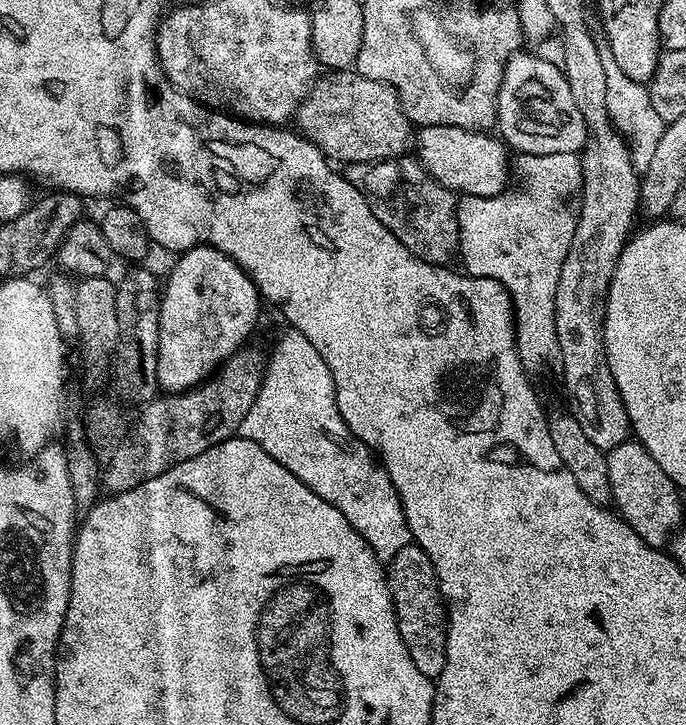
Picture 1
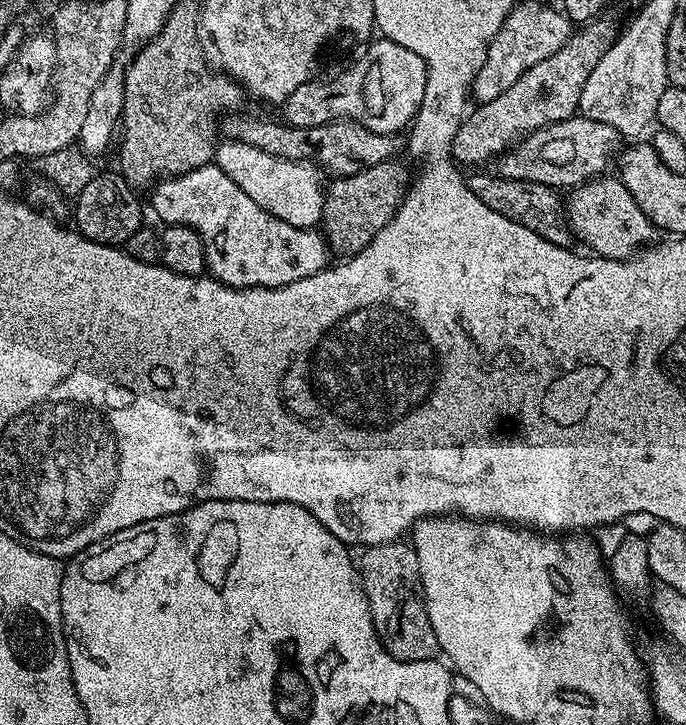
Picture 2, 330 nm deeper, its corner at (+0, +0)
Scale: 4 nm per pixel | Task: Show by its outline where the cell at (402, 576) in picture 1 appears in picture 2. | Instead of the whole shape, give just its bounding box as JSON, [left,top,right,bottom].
[358,539,440,662]

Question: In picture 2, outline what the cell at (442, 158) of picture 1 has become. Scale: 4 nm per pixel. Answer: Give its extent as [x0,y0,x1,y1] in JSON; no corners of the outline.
[566,174,658,260]

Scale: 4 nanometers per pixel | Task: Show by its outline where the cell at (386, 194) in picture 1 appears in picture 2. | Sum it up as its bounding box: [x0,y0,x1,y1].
[467,174,574,247]

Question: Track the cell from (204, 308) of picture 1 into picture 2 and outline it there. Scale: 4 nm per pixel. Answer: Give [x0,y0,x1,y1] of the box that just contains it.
[151,162,330,288]

